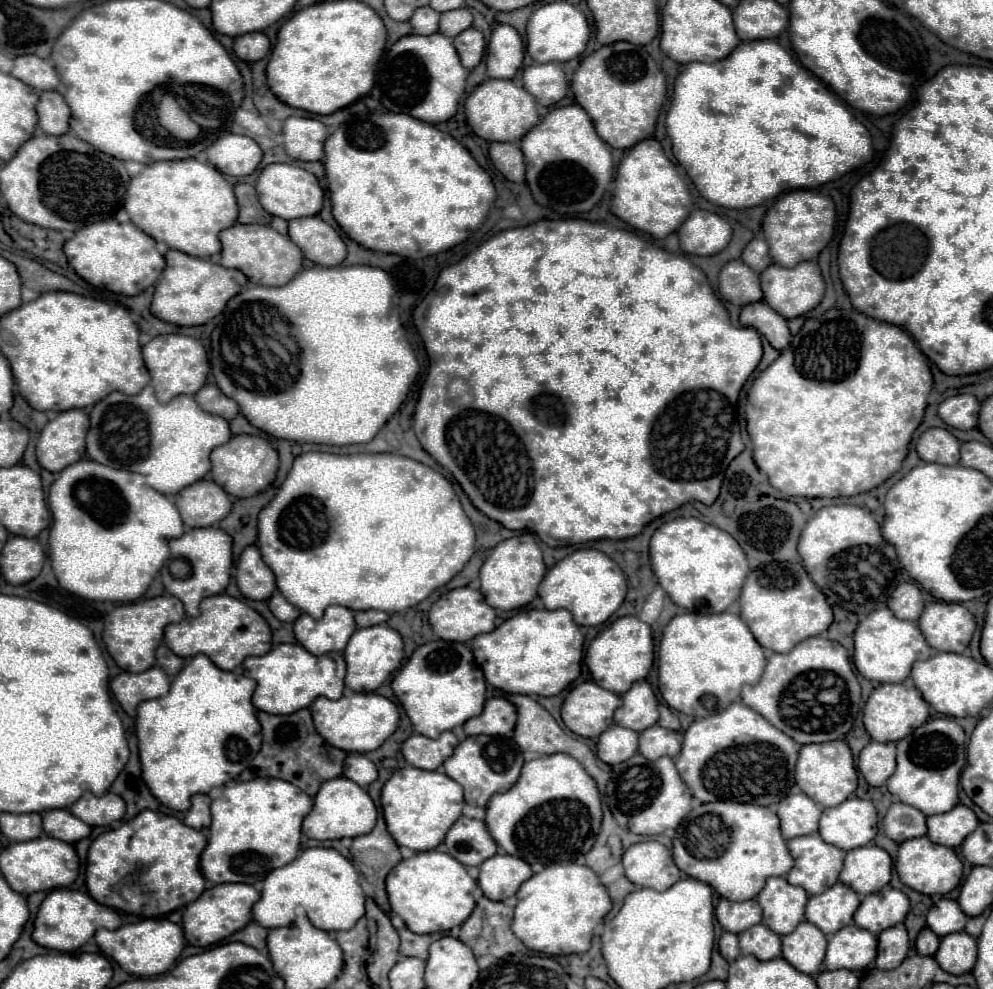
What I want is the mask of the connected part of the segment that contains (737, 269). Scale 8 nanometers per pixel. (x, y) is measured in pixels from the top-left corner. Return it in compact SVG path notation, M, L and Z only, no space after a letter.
M736 259L724 265L718 277L718 291L720 295L734 303L734 305L748 305L754 301L762 299L762 289L760 289L760 275L744 261Z

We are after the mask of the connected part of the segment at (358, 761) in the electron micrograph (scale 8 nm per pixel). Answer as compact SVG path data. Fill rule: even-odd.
M350 753L344 761L344 777L356 781L360 787L368 787L378 779L376 765L360 753Z

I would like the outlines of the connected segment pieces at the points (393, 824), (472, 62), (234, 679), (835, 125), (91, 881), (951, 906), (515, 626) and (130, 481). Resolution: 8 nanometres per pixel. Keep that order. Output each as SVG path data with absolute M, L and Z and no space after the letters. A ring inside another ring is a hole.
M404 767L396 771L384 783L380 801L388 833L398 845L414 851L436 849L464 809L464 793L456 781L440 771L424 771L416 767Z
M474 27L466 29L464 33L460 33L460 35L454 39L454 45L456 45L456 51L458 51L460 59L462 59L462 65L464 65L468 71L474 69L474 67L482 61L484 51L486 51L484 35L482 35L478 29L474 29Z
M196 655L172 681L168 695L138 705L136 737L142 779L162 805L188 811L192 795L226 785L252 763L262 743L252 705L254 687L254 679L222 671L206 655Z
M776 39L740 43L726 59L720 59L716 63L688 63L686 69L674 81L672 103L670 103L670 109L666 115L666 133L672 141L672 153L674 153L676 161L686 169L688 177L692 179L692 183L696 185L700 195L714 205L730 207L730 209L756 207L768 199L778 197L780 193L792 191L792 189L814 189L818 185L836 181L842 175L846 175L848 171L872 161L872 139L870 139L868 129L848 111L848 107L836 93L832 93L818 77L814 77L808 69L804 69L800 63L796 63L790 57L790 53L780 47L780 43Z
M144 809L118 829L98 835L88 849L86 887L98 903L140 917L162 917L184 907L204 891L198 861L206 837L180 819Z
M940 899L930 911L928 911L928 927L938 935L944 937L948 933L962 931L966 927L968 917L960 909L960 905L954 899Z
M528 609L506 619L492 633L474 637L472 651L484 677L504 693L558 695L578 675L582 663L584 635L566 609Z
M82 459L80 463L66 467L58 475L58 479L49 489L47 506L52 516L47 553L50 553L52 557L54 575L60 587L90 601L118 601L118 603L124 601L126 603L126 601L140 599L170 553L168 539L180 537L184 533L184 525L182 525L176 505L170 503L166 495L154 491L154 487L150 485L150 475L140 475L126 469L114 469L108 465L98 465L90 459ZM78 481L84 481L86 485L76 495L80 505L74 498L74 485Z

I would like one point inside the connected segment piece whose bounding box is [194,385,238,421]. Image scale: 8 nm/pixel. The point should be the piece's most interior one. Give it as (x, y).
(209, 397)

